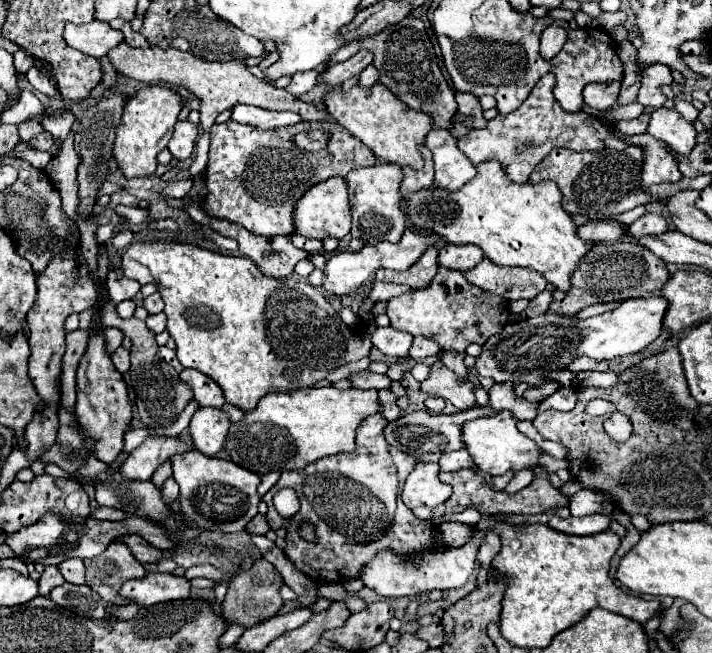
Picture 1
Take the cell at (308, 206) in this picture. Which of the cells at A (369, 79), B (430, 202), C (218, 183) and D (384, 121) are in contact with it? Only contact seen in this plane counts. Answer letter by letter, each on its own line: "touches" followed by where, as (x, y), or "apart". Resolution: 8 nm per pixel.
A: apart
B: apart
C: touches (306, 191)
D: apart

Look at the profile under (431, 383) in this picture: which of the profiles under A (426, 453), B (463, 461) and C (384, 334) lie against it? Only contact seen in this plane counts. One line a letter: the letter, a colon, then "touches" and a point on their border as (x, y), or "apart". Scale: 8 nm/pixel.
A: touches (466, 409)
B: apart
C: apart

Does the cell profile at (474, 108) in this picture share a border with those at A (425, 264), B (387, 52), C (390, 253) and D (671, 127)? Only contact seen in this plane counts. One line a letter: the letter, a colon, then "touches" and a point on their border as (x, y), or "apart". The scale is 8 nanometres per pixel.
A: apart
B: touches (456, 110)
C: apart
D: apart

